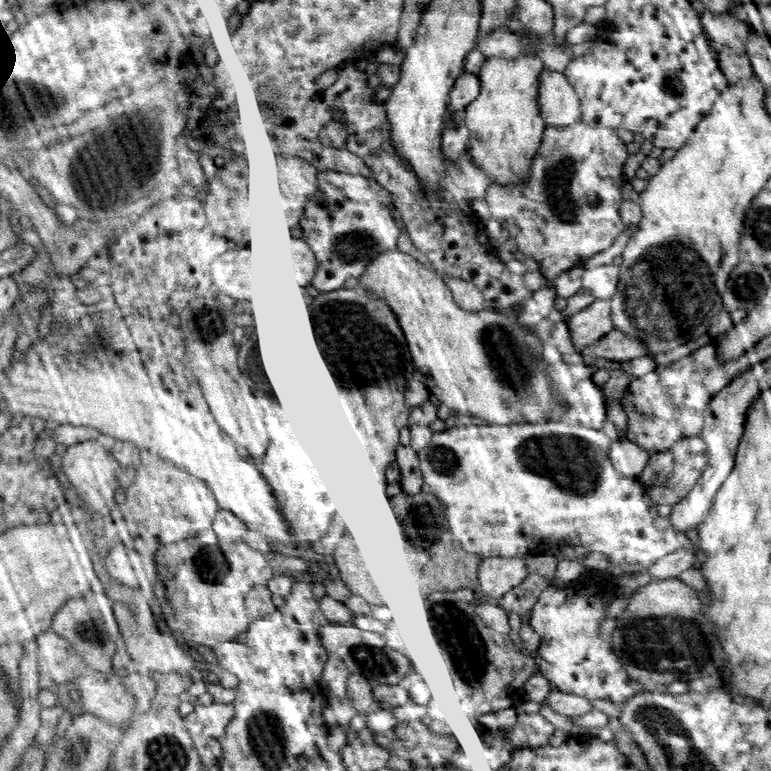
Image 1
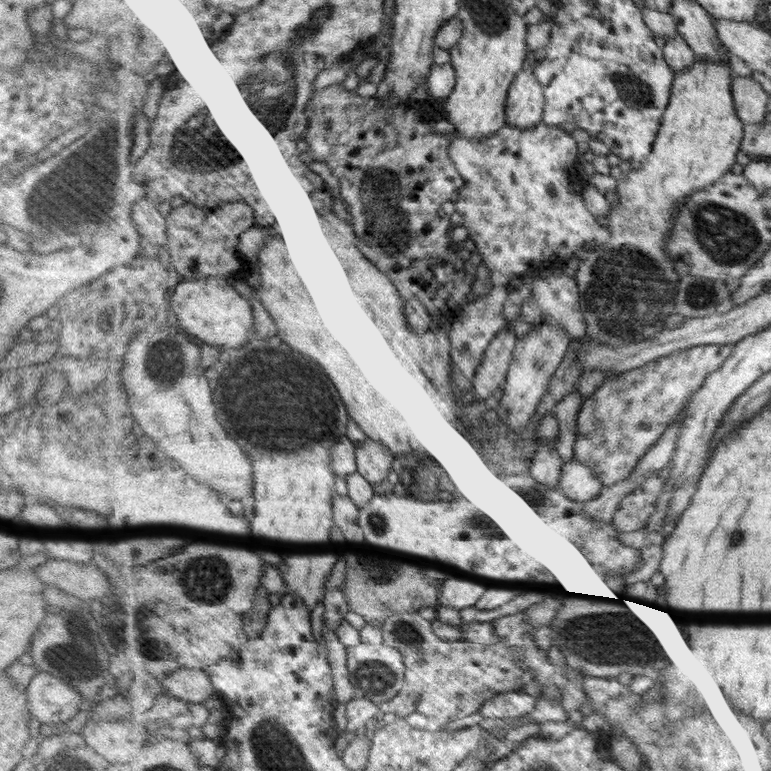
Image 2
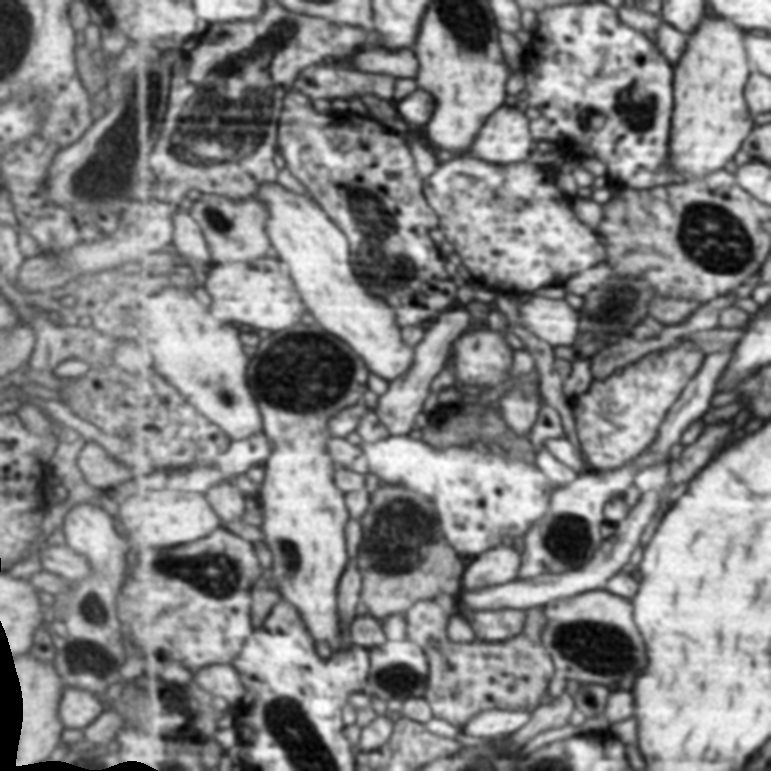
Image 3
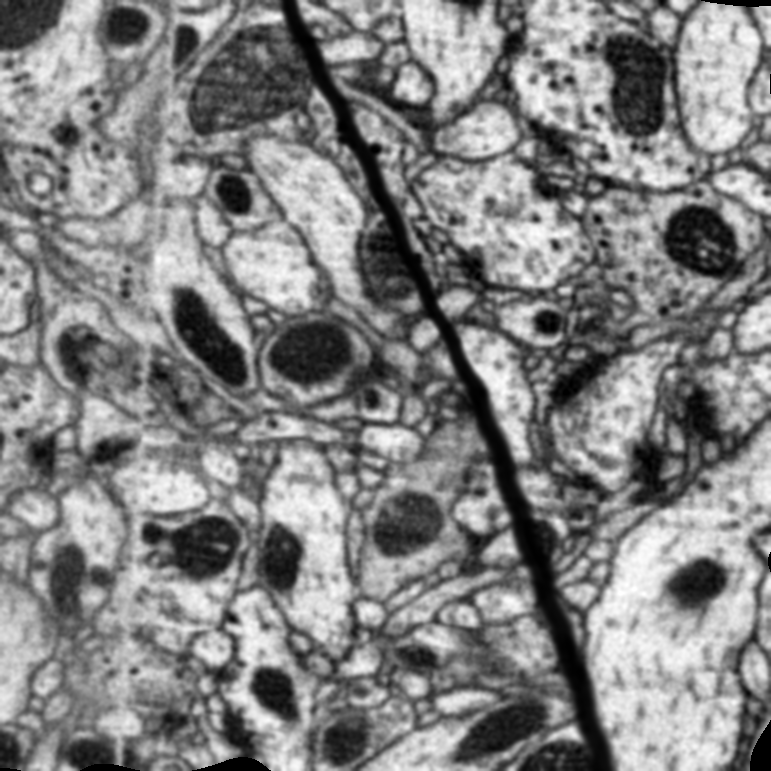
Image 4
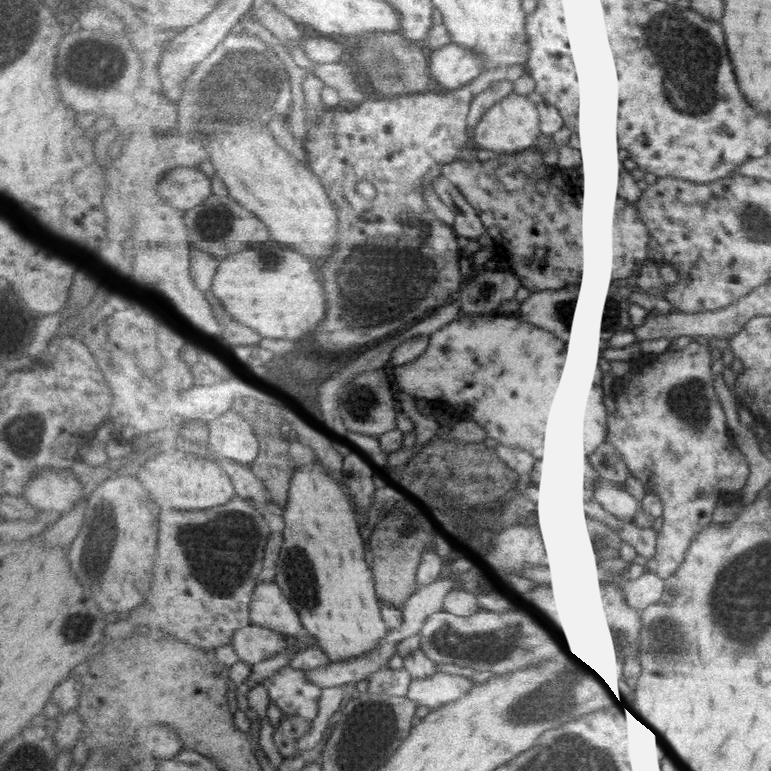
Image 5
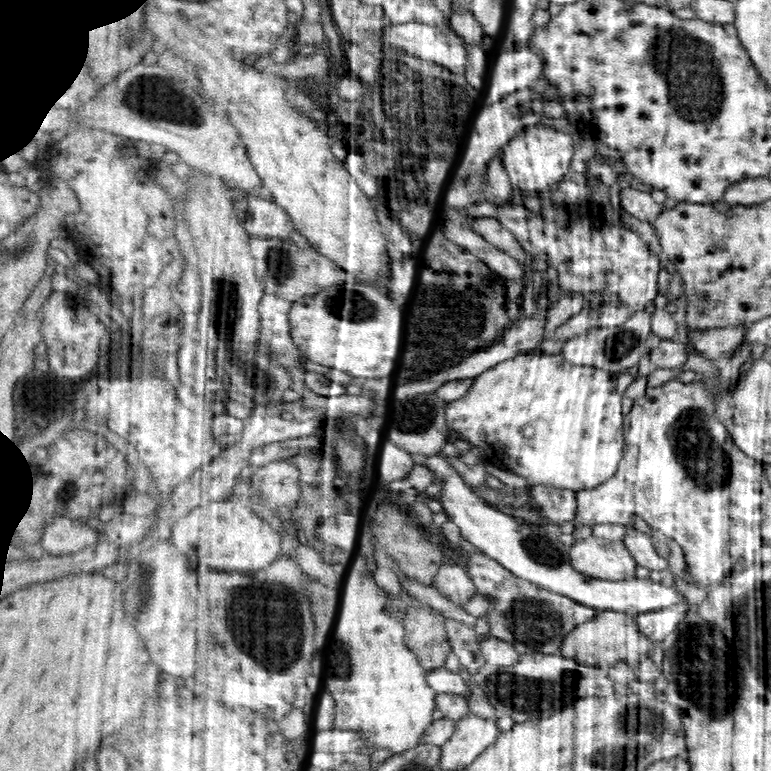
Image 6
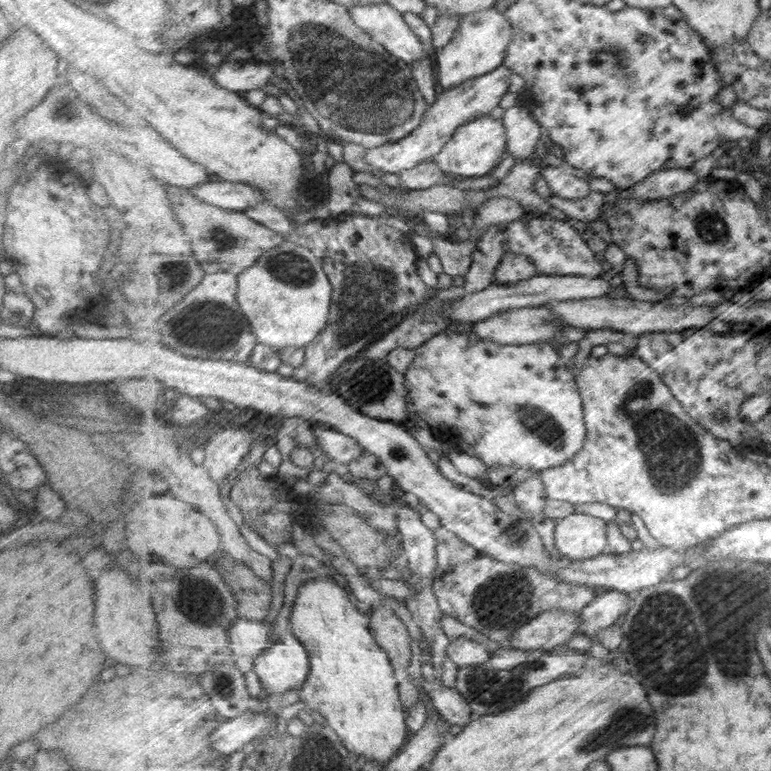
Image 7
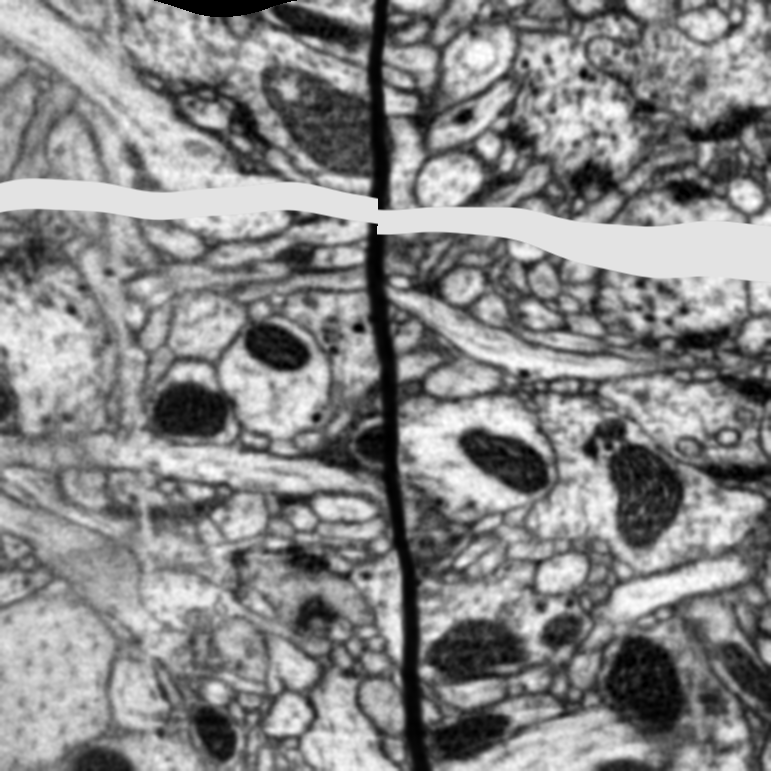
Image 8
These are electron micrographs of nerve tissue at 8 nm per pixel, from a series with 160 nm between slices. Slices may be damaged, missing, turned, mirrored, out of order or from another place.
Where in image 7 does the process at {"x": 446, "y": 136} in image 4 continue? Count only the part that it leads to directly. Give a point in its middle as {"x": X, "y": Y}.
{"x": 477, "y": 149}

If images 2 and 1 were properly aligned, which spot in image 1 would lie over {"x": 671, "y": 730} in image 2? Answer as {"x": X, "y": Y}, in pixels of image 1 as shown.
{"x": 690, "y": 737}

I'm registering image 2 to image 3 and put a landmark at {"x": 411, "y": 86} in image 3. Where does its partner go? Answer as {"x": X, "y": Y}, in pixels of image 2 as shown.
{"x": 441, "y": 56}

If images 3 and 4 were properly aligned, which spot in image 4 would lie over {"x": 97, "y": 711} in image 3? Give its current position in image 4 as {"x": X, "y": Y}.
{"x": 67, "y": 672}

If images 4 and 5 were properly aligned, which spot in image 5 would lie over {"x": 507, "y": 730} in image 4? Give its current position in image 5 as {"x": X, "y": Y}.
{"x": 513, "y": 717}

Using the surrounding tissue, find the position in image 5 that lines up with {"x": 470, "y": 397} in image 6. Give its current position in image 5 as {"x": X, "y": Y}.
{"x": 422, "y": 362}

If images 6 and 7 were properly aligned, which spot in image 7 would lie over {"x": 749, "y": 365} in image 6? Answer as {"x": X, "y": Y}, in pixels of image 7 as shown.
{"x": 703, "y": 341}

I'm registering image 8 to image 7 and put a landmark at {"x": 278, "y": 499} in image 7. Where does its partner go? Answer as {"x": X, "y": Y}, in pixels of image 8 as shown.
{"x": 286, "y": 566}

